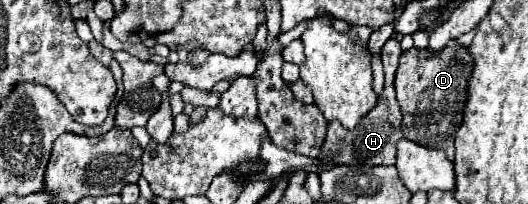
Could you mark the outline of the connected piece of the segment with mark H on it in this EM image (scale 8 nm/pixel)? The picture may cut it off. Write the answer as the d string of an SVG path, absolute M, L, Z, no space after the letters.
M396 38L386 40L386 44L380 50L380 58L384 64L384 92L378 96L378 104L374 110L370 110L370 114L366 114L360 124L354 130L346 130L342 126L338 126L338 122L330 122L328 124L328 134L326 134L326 144L322 146L320 156L332 156L338 164L348 164L348 166L378 166L378 164L394 164L396 162L396 142L402 138L400 132L400 108L396 104L396 96L394 96L394 72L398 68L398 56L402 54L400 42Z

